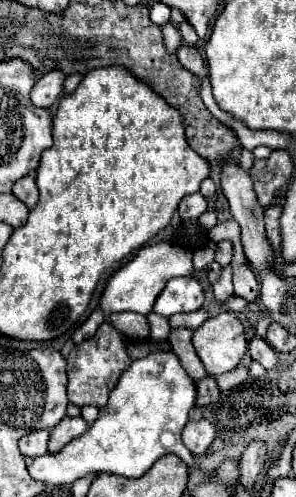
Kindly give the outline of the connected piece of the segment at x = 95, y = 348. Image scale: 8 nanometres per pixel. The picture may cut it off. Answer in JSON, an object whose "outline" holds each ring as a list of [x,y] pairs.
{"outline":[[[104,321],[92,337],[76,345],[66,361],[68,361],[68,399],[78,407],[84,405],[104,407],[118,377],[132,363],[132,359],[126,353],[126,335],[116,331],[108,321]]]}

